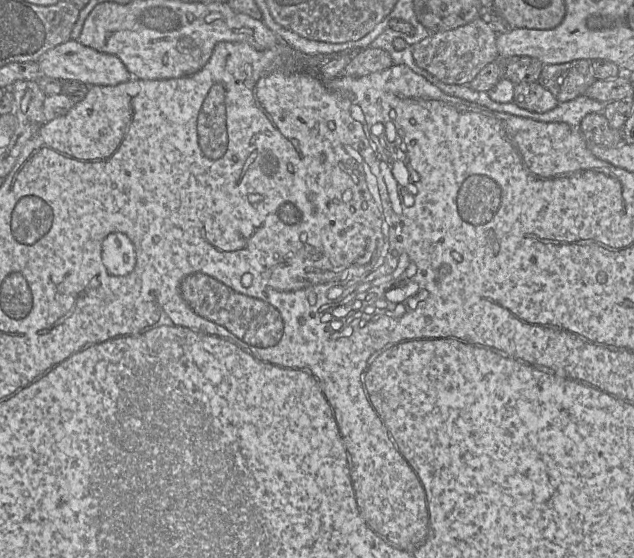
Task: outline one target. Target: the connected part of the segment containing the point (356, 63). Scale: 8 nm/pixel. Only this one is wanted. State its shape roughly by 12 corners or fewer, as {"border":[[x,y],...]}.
{"border":[[357,50],[338,77],[361,77],[393,65],[387,51]]}

